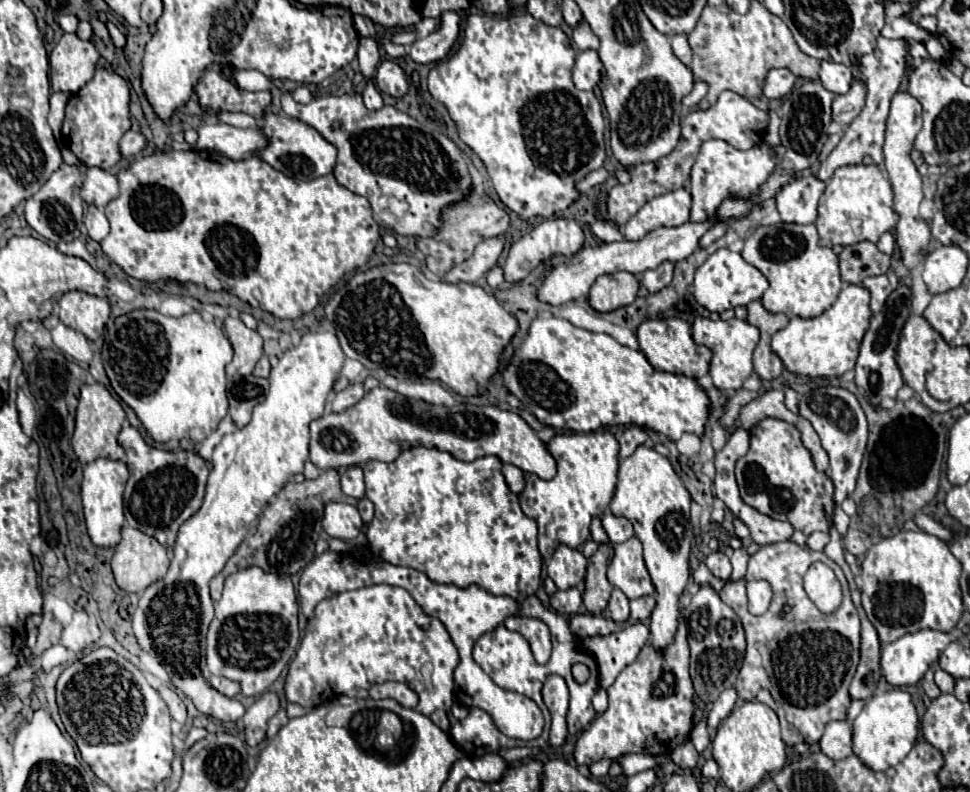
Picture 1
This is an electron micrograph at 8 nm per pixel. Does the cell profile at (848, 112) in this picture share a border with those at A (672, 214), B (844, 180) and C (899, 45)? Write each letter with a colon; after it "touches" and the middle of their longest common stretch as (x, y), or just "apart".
A: apart
B: apart
C: touches (863, 98)

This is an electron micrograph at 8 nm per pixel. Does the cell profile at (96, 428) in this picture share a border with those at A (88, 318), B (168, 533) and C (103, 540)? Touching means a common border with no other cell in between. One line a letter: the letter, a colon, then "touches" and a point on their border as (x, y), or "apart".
A: apart
B: touches (120, 444)
C: touches (105, 458)

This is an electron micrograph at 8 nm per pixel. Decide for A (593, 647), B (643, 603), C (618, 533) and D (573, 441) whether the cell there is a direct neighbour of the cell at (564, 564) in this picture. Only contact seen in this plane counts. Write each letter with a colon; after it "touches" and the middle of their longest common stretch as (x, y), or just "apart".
A: apart
B: apart
C: apart
D: touches (563, 544)

